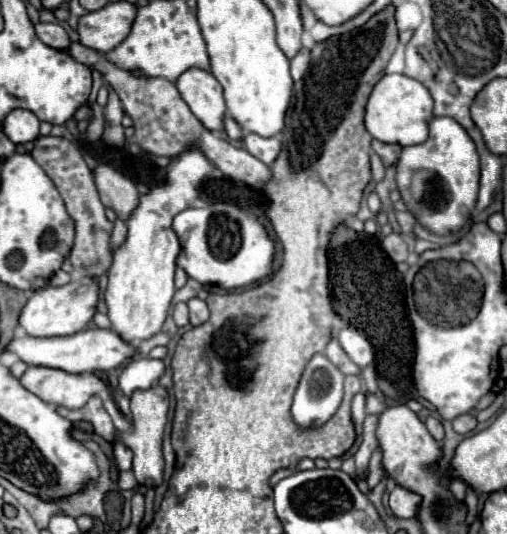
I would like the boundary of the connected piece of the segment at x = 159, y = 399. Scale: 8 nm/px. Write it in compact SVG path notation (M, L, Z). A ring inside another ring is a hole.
M155 384L147 390L135 390L131 394L131 414L133 414L133 428L129 434L119 434L119 440L133 450L133 474L139 484L147 486L161 486L163 482L163 432L167 424L167 412L169 412L169 400L167 390L161 384Z

